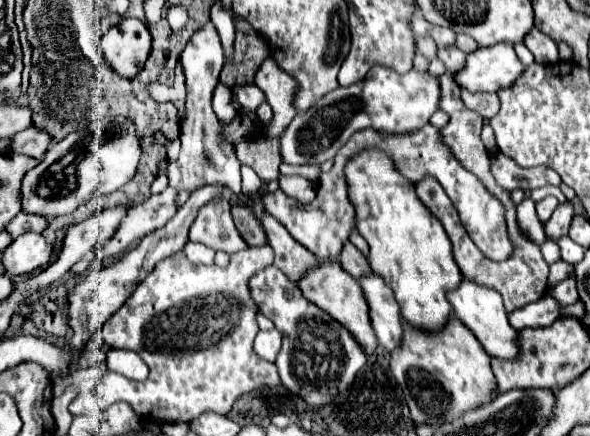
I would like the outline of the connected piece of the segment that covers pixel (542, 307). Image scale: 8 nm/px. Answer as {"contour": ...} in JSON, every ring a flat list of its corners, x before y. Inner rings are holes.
{"contour":[[545,293,541,297,541,301,533,303,533,305,525,305,525,307,509,313,509,323,513,327,517,327,517,331,521,331,525,327,543,327,543,325,549,325,559,315,561,315,561,307,559,307,557,299,553,299,551,293]]}

